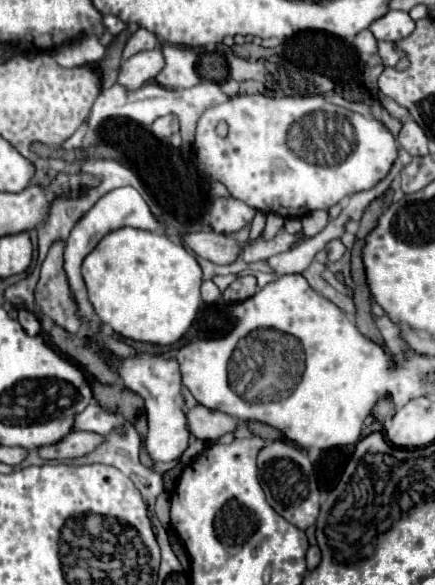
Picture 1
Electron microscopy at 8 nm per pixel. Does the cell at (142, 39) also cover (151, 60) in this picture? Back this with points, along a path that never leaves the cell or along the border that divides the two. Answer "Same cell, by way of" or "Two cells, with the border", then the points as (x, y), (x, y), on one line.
Two cells, with the border (122, 62), (125, 62), (127, 59), (130, 59), (133, 55), (136, 55), (141, 51), (153, 50), (159, 47)

